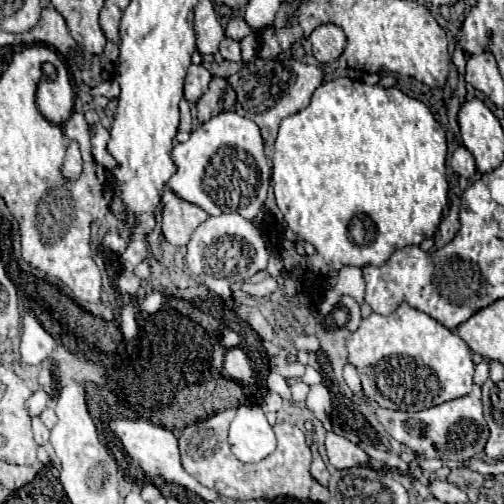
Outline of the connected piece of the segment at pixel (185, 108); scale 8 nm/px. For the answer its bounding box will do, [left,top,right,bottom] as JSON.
[180,100,192,132]

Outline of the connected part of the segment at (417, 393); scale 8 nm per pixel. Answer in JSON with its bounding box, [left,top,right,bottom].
[346,304,474,412]

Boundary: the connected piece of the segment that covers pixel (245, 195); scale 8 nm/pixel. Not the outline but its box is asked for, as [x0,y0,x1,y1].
[166,112,270,220]

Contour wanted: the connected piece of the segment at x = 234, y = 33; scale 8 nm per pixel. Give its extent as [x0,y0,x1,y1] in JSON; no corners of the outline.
[226,18,252,42]

